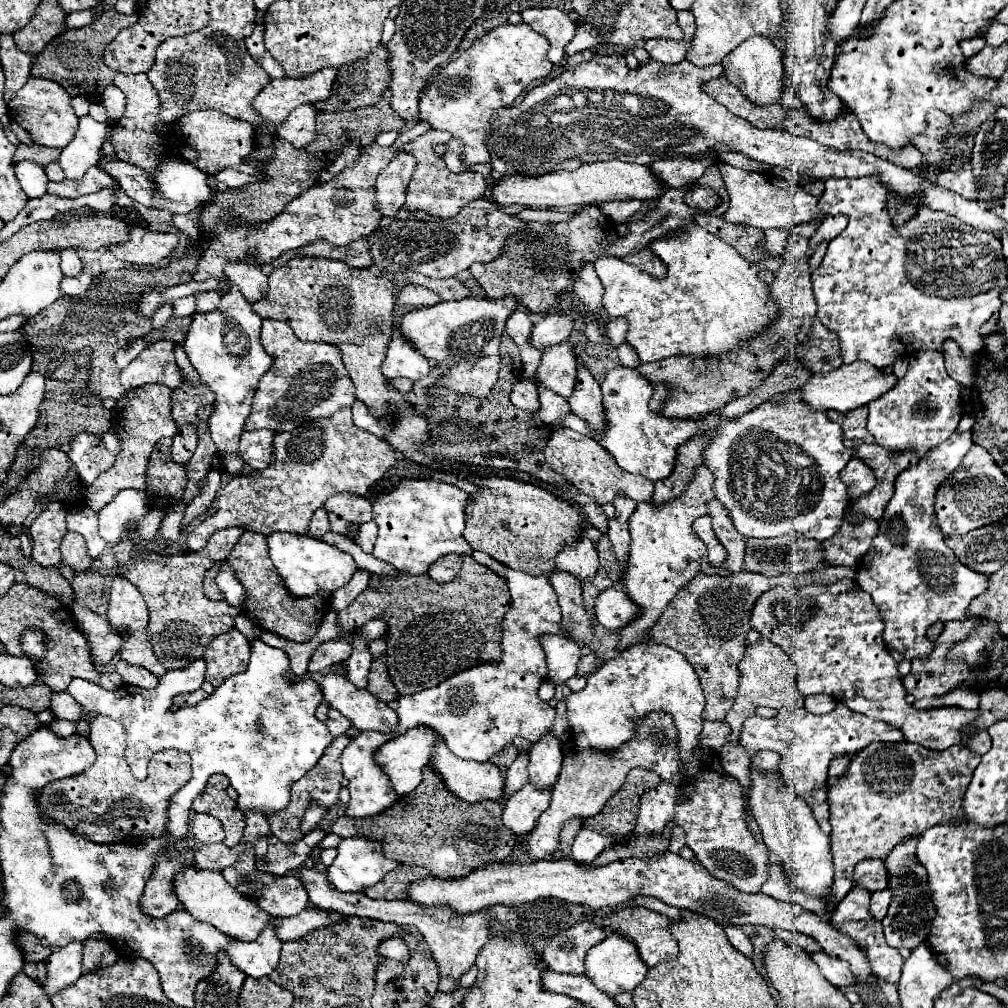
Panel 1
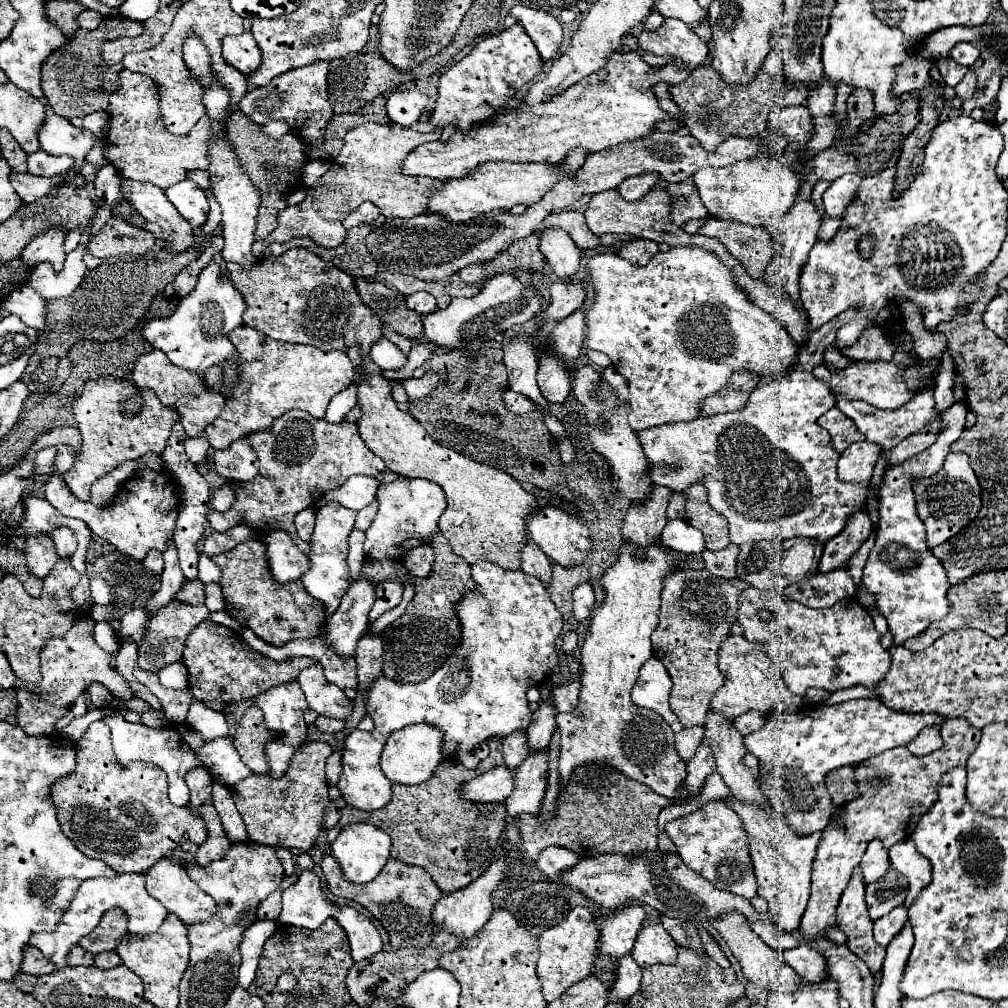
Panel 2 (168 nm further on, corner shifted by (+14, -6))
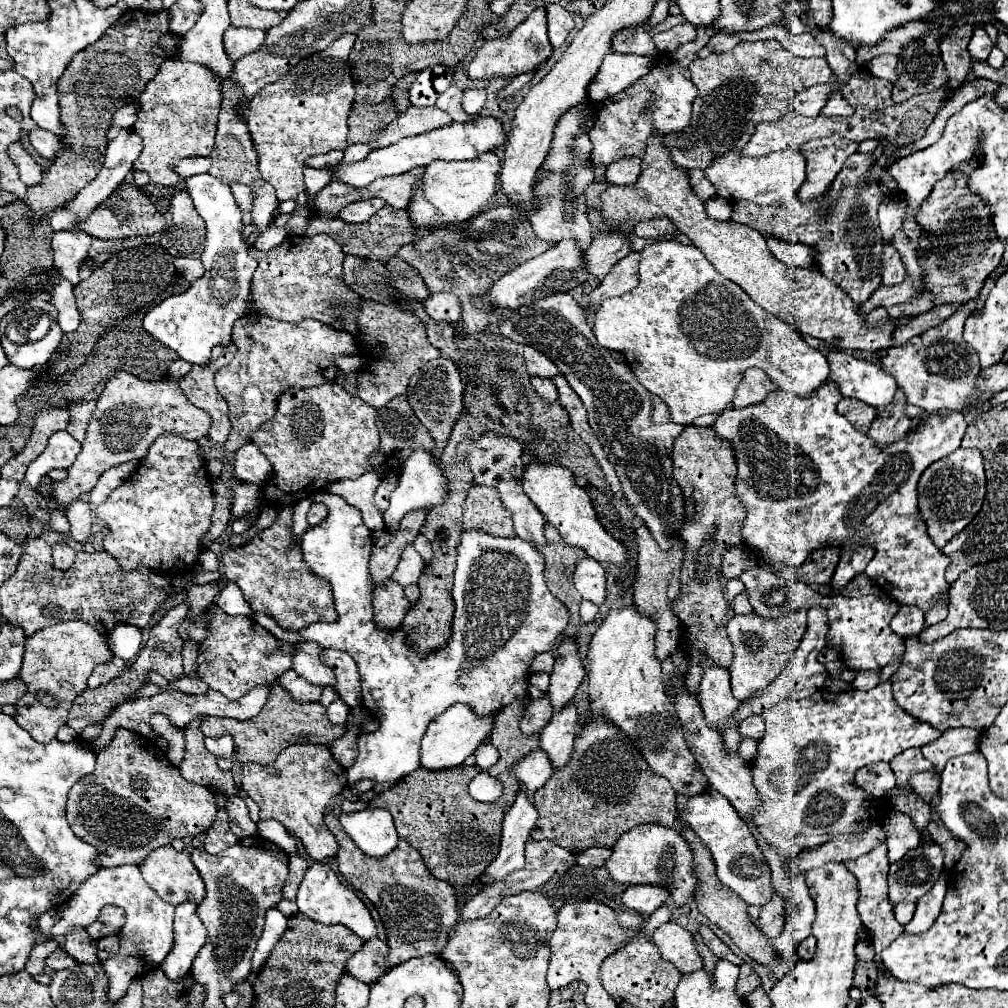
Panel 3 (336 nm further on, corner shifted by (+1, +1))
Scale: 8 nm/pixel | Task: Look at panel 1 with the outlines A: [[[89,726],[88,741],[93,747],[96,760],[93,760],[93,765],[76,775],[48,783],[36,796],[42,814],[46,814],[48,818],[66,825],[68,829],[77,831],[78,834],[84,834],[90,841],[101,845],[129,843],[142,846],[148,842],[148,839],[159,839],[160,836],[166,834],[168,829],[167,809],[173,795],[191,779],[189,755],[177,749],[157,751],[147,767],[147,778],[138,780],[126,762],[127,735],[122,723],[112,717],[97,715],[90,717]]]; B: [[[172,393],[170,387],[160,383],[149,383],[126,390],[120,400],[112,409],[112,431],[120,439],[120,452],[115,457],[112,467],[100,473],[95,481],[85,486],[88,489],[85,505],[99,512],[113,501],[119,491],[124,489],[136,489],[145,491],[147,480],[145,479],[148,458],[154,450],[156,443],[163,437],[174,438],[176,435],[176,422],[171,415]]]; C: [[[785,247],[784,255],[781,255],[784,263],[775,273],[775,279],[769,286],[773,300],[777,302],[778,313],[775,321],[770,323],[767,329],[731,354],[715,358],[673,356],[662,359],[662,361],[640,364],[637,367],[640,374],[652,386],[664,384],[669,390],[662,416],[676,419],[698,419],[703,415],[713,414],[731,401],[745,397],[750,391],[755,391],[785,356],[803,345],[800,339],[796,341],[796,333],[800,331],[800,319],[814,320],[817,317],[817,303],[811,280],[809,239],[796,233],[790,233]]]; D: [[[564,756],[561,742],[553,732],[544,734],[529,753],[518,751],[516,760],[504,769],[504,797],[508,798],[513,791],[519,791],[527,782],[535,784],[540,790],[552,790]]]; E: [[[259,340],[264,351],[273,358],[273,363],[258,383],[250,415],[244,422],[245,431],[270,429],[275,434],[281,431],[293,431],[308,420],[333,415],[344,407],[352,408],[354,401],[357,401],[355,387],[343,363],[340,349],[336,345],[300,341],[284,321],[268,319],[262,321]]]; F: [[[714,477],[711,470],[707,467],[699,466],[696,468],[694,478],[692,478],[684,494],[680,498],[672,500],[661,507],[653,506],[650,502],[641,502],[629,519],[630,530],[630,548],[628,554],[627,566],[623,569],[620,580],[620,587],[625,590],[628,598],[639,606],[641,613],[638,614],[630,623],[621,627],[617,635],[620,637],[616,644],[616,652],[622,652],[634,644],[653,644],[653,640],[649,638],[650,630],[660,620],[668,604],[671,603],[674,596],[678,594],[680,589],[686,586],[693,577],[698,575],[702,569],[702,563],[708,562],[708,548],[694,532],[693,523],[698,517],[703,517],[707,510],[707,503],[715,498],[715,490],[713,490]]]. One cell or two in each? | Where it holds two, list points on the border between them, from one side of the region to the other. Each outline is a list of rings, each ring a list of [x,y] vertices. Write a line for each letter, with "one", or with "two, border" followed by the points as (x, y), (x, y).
A: one
B: one
C: one
D: two, border (529, 753), (527, 766), (529, 781)
E: one
F: one

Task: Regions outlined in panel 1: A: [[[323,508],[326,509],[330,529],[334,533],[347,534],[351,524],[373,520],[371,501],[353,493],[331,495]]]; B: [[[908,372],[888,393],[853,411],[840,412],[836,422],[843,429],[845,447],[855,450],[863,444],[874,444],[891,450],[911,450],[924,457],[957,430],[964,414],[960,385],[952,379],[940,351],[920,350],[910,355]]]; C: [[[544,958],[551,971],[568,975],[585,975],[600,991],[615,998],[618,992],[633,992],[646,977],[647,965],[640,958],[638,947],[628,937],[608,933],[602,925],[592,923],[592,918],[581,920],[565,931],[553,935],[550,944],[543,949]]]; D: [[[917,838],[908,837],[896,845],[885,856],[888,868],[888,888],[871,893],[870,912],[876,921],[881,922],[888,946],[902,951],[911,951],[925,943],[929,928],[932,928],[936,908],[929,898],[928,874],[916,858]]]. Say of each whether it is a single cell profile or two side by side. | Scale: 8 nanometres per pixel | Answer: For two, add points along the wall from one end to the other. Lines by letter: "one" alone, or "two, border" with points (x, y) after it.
A: one
B: two, border (867, 406), (866, 427), (875, 441)
C: two, border (608, 933), (585, 954), (585, 973)
D: two, border (888, 888), (891, 890), (892, 898), (882, 921)

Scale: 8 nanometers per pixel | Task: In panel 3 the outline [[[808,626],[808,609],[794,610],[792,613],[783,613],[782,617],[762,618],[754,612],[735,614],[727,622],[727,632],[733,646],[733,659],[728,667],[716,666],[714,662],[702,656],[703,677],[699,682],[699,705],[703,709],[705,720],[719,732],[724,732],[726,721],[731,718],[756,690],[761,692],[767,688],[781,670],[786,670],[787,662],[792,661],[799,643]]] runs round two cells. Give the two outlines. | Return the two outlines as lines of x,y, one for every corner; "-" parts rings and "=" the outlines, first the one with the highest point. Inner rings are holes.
808,609
783,613
782,617
762,618
754,612
735,614
727,622
727,632
733,646
733,659
728,666
732,694
740,701
746,701
756,690
767,688
781,670
786,670
787,662
792,661
799,643
808,626
=
704,656
700,663
703,665
703,677
696,697
709,726
724,732
726,721
739,709
742,701
732,694
728,667
716,666

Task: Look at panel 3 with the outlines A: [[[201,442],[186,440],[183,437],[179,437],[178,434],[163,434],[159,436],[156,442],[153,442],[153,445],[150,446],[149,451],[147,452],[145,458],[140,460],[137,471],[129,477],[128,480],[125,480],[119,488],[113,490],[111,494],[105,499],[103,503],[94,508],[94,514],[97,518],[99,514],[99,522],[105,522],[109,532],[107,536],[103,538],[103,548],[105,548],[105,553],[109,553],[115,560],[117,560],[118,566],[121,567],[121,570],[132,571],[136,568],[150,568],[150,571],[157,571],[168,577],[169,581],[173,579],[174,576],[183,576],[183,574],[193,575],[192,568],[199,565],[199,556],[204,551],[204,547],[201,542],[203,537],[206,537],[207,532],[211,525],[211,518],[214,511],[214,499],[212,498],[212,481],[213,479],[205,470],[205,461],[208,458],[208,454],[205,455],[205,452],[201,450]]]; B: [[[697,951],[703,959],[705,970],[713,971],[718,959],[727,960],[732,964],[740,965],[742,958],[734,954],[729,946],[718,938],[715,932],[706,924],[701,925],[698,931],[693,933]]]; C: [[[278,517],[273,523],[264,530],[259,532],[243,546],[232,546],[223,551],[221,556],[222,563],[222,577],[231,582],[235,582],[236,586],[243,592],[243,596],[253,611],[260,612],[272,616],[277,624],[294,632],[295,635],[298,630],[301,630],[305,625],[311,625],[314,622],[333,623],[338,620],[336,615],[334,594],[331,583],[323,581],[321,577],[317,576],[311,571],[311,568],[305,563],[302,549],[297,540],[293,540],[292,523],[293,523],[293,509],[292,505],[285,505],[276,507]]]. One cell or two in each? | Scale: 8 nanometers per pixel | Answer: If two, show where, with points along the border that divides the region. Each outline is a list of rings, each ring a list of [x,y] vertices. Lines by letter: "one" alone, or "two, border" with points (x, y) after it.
A: one
B: two, border (698, 931), (702, 942), (718, 958)
C: one

